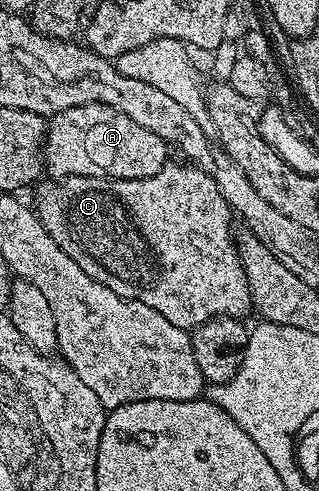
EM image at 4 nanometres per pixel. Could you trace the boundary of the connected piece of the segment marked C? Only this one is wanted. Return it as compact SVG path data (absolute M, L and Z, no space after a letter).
M167 154L160 161L160 165L152 169L152 174L143 179L101 179L91 175L68 175L65 179L54 179L49 182L38 191L38 203L36 202L38 219L44 225L44 229L48 229L52 241L56 241L56 245L60 245L60 249L64 249L64 253L68 253L68 257L72 257L72 261L76 261L76 265L80 265L80 269L84 269L84 273L92 277L92 281L100 281L100 285L112 289L112 293L120 297L135 299L151 309L156 309L160 317L168 317L168 321L172 321L176 329L187 333L200 332L206 326L213 326L216 322L230 322L245 328L249 328L250 323L259 322L260 316L254 303L247 270L240 256L238 235L236 230L234 231L236 214L230 207L227 196L223 194L221 184L218 184L213 168L207 161L205 163L194 155Z

